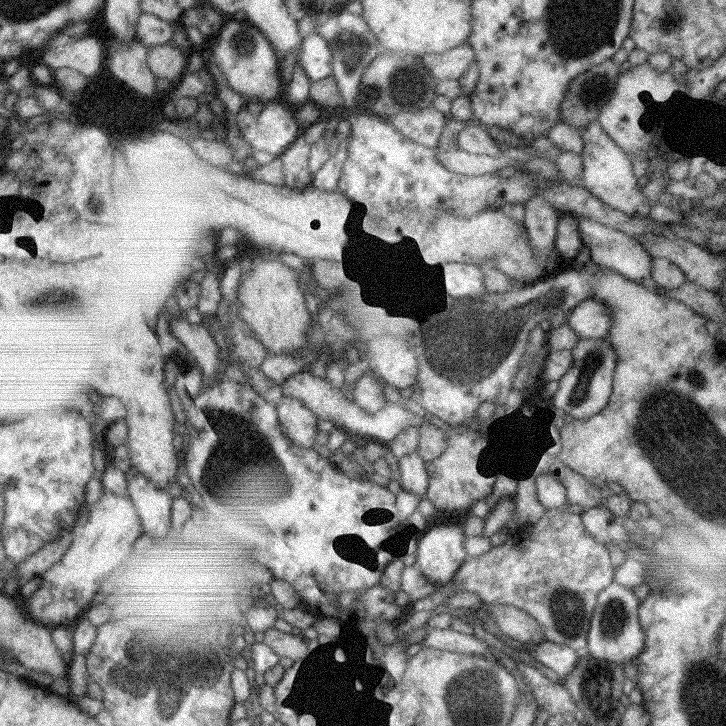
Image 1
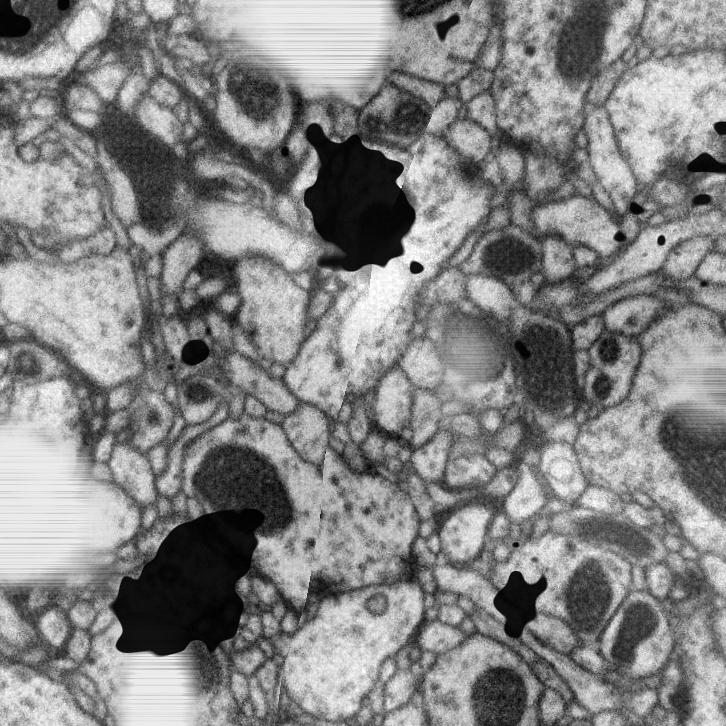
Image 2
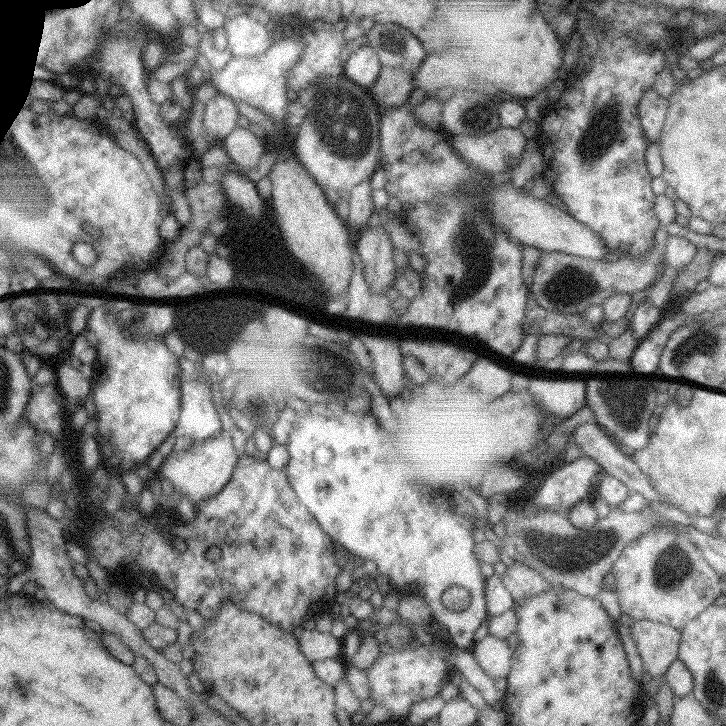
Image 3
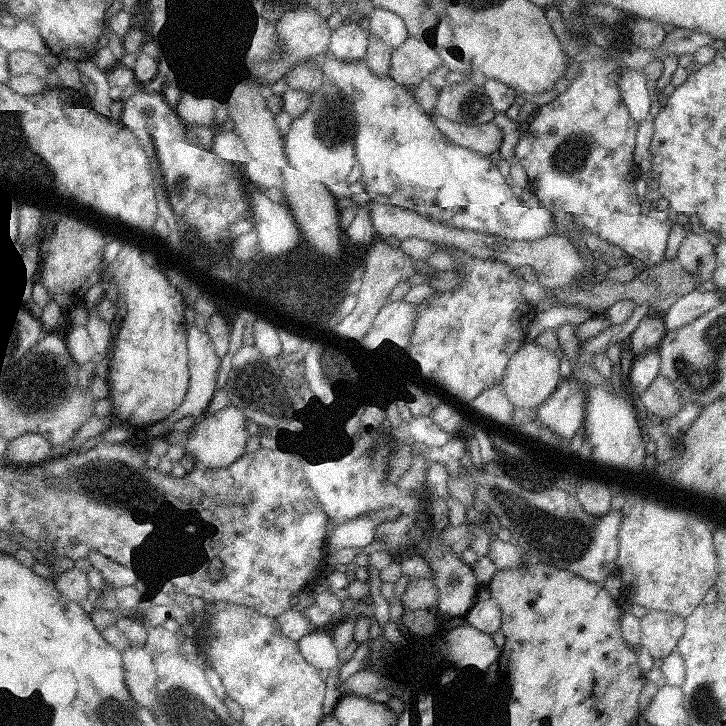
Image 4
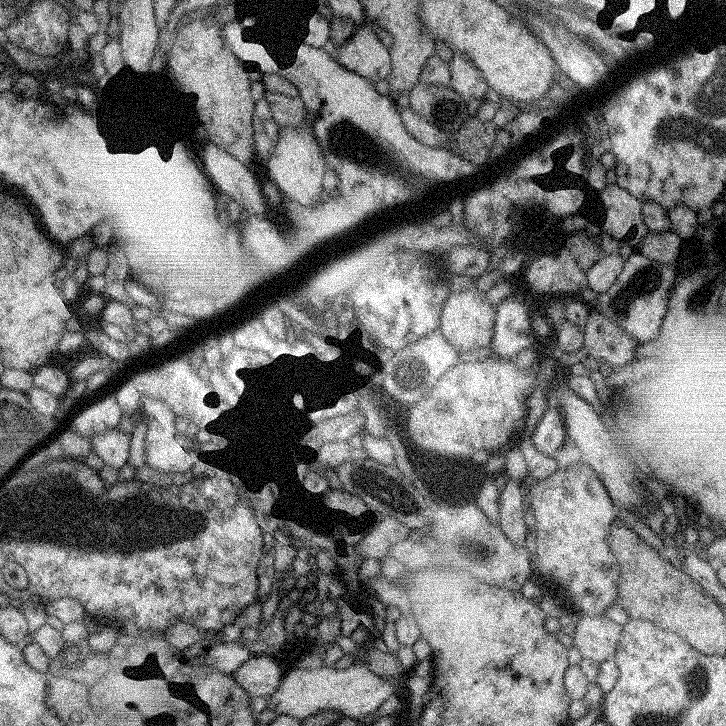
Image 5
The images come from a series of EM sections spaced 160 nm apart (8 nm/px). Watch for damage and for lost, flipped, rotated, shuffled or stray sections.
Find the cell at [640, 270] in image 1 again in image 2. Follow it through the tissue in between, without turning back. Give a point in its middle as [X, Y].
[581, 221]

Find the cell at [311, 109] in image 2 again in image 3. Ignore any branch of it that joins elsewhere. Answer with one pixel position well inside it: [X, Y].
[393, 89]

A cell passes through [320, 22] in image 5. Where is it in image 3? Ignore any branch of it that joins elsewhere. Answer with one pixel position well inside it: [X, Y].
[364, 66]

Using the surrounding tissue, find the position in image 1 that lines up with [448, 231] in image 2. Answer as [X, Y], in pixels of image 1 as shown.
[434, 231]

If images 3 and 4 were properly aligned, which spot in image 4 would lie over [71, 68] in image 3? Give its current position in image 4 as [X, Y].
[51, 44]

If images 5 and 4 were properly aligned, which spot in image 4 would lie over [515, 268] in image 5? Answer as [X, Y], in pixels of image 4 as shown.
[600, 316]

